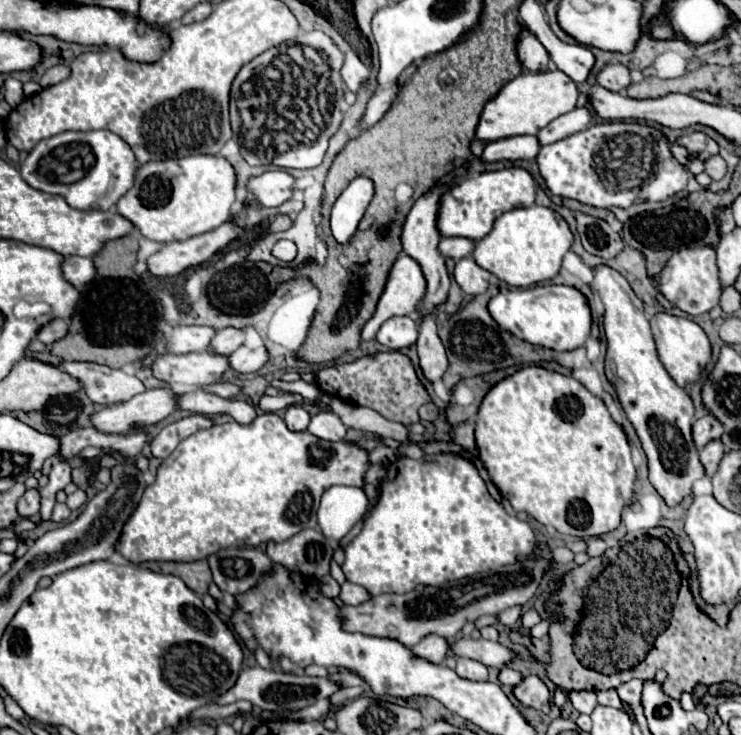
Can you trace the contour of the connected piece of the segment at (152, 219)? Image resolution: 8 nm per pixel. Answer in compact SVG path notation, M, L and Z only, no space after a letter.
M196 154L142 164L134 186L118 200L118 214L128 218L146 238L160 242L186 240L218 228L236 202L236 170L224 156Z

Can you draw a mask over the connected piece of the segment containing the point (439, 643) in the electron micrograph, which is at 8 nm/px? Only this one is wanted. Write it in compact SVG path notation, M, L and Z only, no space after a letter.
M426 636L424 640L420 640L420 644L416 644L416 648L412 648L416 656L426 658L432 664L444 664L448 650L450 644L442 636Z

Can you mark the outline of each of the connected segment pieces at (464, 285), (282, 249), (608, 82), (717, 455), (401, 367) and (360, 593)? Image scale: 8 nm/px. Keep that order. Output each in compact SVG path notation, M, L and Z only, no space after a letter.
M462 258L454 268L454 278L466 294L484 294L488 290L490 272L484 272L472 258Z
M278 240L272 248L272 254L282 262L292 262L296 256L296 244L290 240Z
M608 64L600 74L598 74L598 84L604 86L610 92L622 92L632 84L630 70L624 68L622 64Z
M712 440L700 450L700 460L702 460L708 476L712 476L716 472L722 456L724 456L724 444L720 444L720 440Z
M386 350L362 356L348 364L336 364L336 366L324 366L316 372L318 388L334 398L340 398L344 402L366 406L370 410L376 410L386 420L400 422L406 428L420 422L418 408L426 402L430 402L430 394L420 382L416 368L412 366L410 358L398 350Z
M346 580L346 582L342 584L340 598L342 598L346 604L356 606L356 604L364 604L364 602L368 602L372 596L370 596L370 592L368 592L364 586L358 586L358 584L352 584L352 582Z

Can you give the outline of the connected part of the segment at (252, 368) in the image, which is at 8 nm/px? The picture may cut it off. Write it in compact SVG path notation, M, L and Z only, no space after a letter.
M244 344L236 352L230 354L230 364L240 374L258 372L268 360L270 360L270 354L268 354L264 344L258 344L258 346L246 346Z

